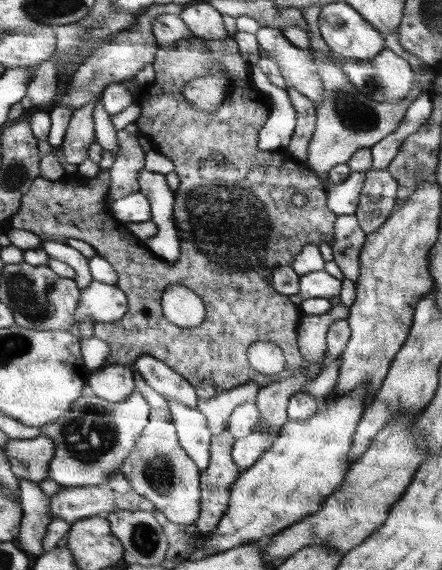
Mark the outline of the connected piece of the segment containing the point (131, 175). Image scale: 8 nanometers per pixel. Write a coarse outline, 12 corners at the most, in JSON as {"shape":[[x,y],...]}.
{"shape":[[137,137],[118,138],[108,196],[113,201],[139,191],[146,157]]}

